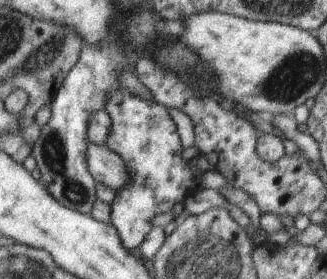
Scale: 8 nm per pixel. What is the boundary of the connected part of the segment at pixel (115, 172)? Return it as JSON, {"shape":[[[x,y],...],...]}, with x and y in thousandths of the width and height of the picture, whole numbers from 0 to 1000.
{"shape":[[[266,516],[266,577],[275,616],[300,656],[336,663],[355,688],[394,656],[394,609],[376,566],[318,520]]]}

